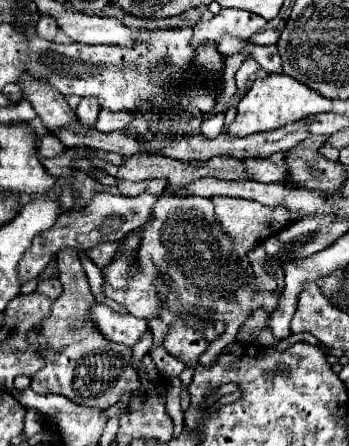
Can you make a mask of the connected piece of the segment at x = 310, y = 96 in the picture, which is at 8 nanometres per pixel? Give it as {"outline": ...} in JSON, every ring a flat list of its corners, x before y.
{"outline":[[277,74,277,76,265,76,261,80,255,80,251,90,245,94,245,98,237,106,237,118,227,128,227,134,231,136,249,136,253,132,267,132,275,130,287,124,293,124,301,118,319,114,319,112,331,112,333,104,329,98,317,94,315,90,307,88,305,84,293,80,291,76]]}

